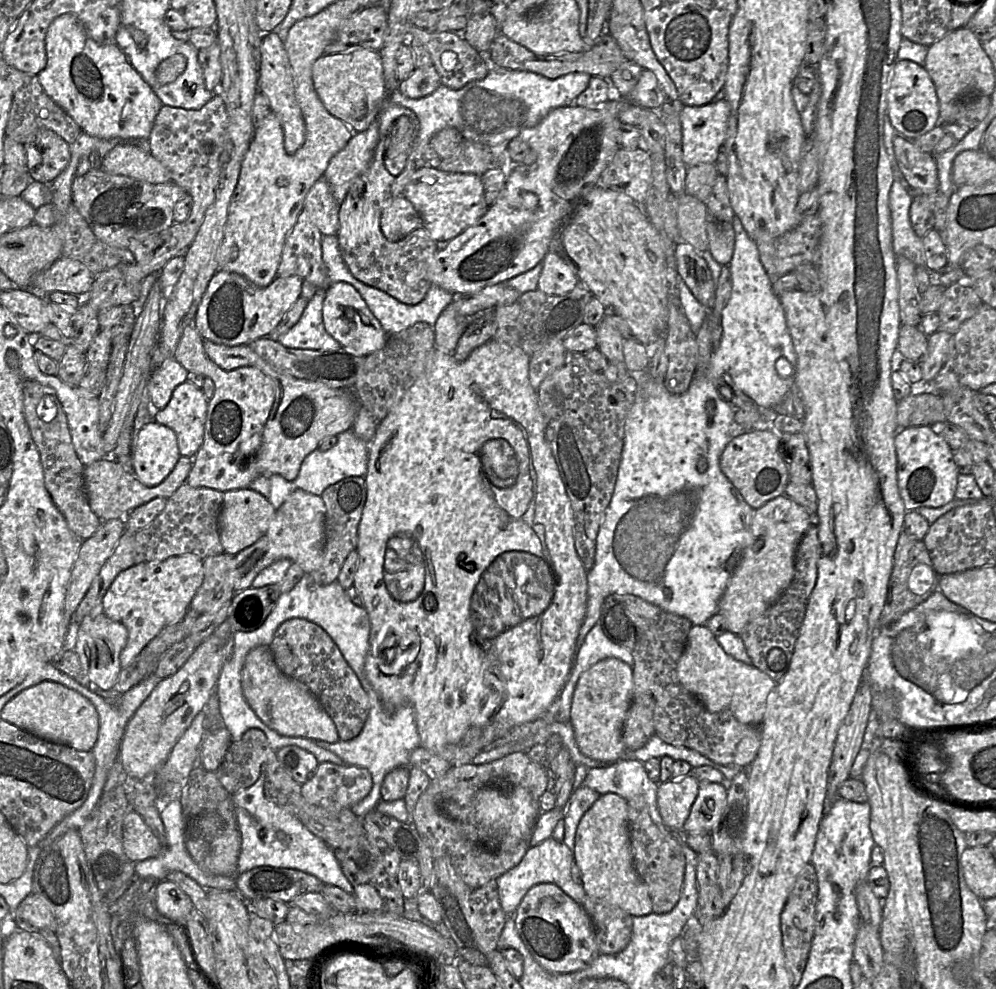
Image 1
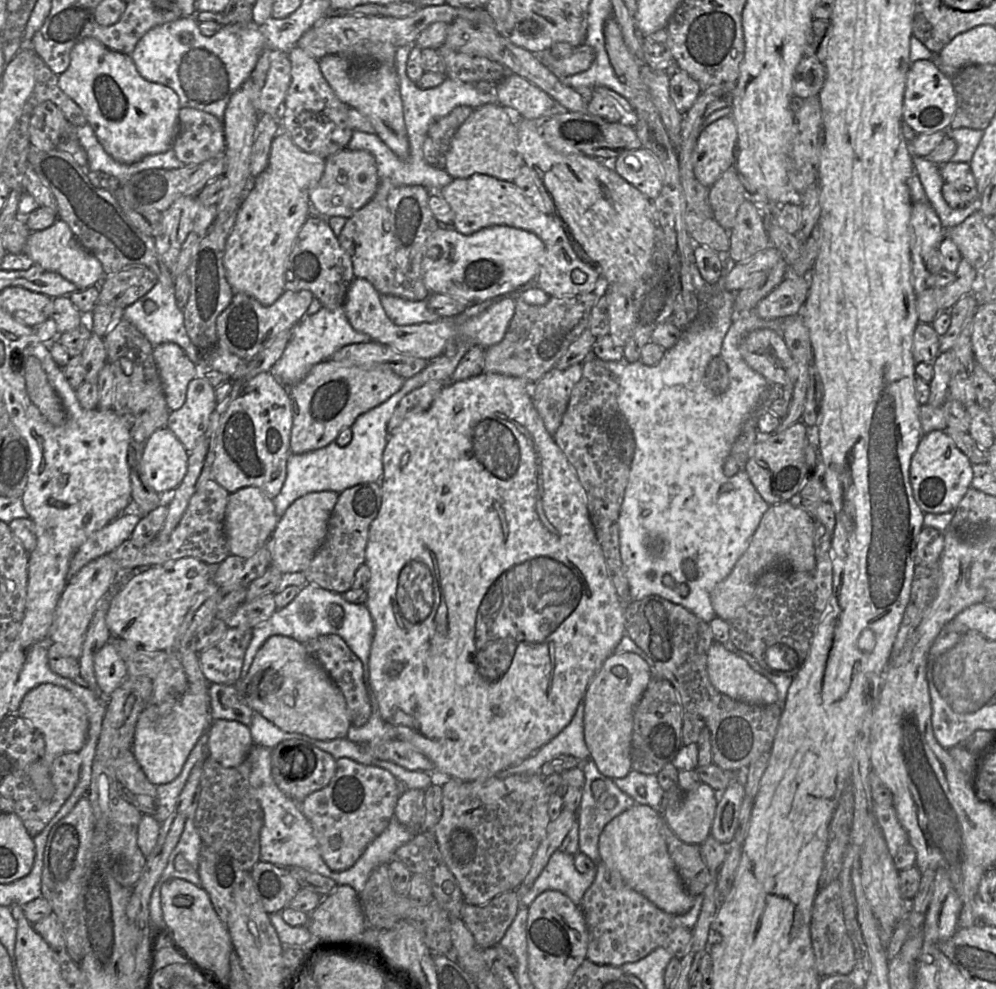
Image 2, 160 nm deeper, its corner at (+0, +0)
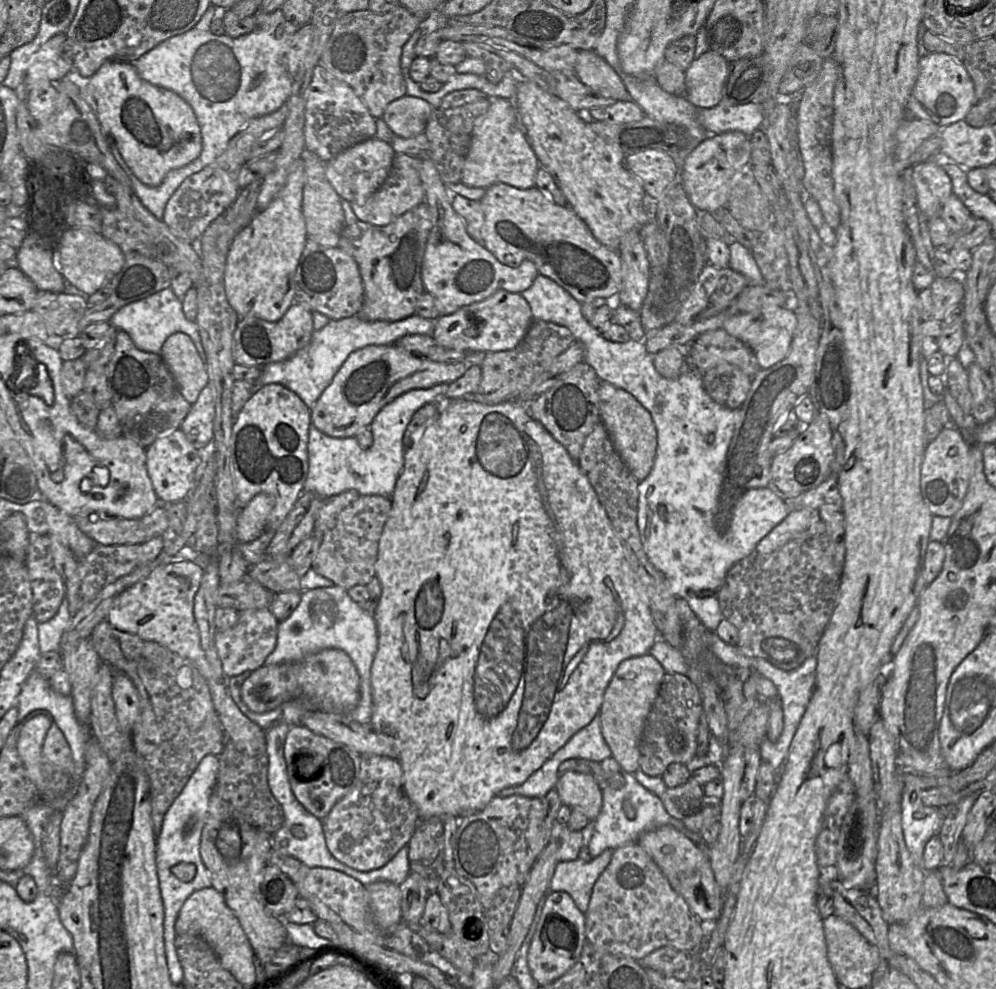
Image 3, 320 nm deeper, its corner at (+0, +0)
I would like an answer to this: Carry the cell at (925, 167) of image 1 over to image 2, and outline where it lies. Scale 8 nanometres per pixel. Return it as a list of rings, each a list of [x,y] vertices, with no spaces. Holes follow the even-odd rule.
[[[947,162],[938,164],[944,183],[953,186],[960,194],[964,202],[979,203],[979,194],[976,189],[976,181],[968,163]]]

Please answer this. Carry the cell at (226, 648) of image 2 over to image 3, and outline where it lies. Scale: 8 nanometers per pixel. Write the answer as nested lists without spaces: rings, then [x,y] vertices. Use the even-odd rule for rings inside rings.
[[[270,608],[248,609],[240,612],[237,622],[230,629],[217,632],[215,647],[224,676],[230,678],[264,666],[276,647],[279,623]]]

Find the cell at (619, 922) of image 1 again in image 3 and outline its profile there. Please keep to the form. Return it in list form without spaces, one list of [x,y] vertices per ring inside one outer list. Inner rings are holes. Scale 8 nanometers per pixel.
[[[637,842],[614,850],[608,866],[593,886],[585,921],[585,937],[590,944],[603,952],[635,961],[665,946],[694,952],[706,938],[705,924],[691,912]]]

